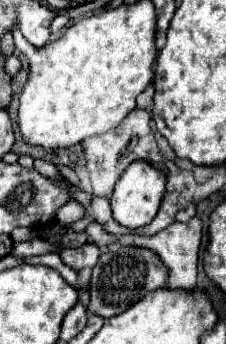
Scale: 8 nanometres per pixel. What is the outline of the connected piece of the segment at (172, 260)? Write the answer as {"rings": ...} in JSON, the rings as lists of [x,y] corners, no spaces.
{"rings":[[[192,217],[188,223],[172,223],[164,231],[156,233],[154,237],[140,237],[137,234],[126,234],[115,236],[107,233],[102,226],[93,223],[86,228],[89,239],[100,248],[109,247],[112,244],[136,245],[136,247],[146,247],[152,249],[160,261],[168,267],[168,289],[182,289],[182,291],[194,291],[196,289],[196,267],[198,267],[198,247],[200,247],[200,237],[202,237],[202,221],[198,217]]]}

